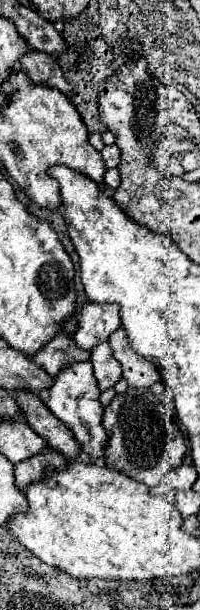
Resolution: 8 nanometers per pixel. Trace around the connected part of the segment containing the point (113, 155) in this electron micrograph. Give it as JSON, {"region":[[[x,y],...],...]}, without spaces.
{"region":[[[116,145],[104,147],[104,149],[100,151],[100,155],[102,155],[102,159],[104,159],[104,167],[106,167],[106,169],[112,169],[112,167],[116,167],[116,165],[120,163],[120,149],[118,149]]]}

